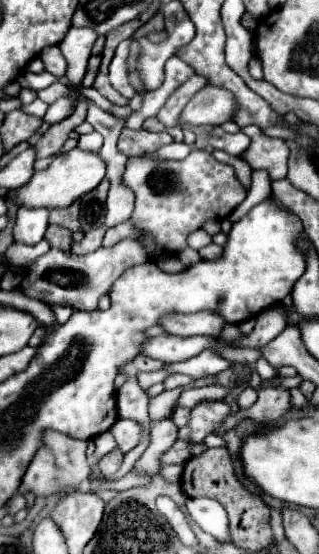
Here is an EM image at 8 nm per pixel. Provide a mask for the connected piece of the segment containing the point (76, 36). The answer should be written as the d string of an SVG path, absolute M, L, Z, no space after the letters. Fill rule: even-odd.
M69 28L67 36L59 44L65 60L67 60L67 78L73 84L81 84L85 70L87 70L87 60L91 56L91 48L97 40L97 32L89 28Z

